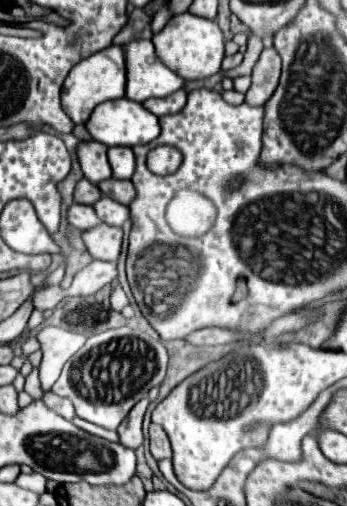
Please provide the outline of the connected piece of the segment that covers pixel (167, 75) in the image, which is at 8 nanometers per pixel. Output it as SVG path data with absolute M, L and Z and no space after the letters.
M133 40L125 44L127 56L127 92L133 102L145 102L147 98L165 98L183 88L183 78L169 70L159 56L151 40Z

